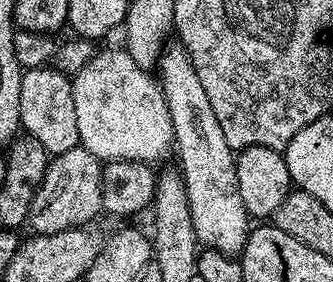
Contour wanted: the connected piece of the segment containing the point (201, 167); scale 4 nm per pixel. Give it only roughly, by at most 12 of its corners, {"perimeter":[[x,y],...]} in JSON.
{"perimeter":[[180,44],[159,85],[195,236],[240,255],[251,219],[237,164]]}

